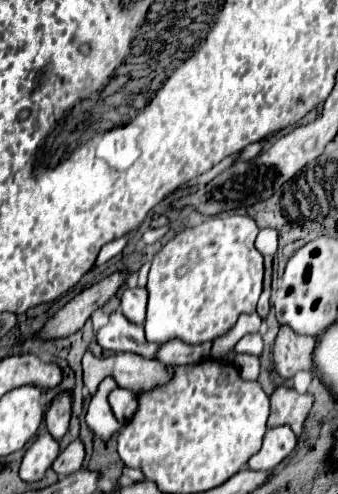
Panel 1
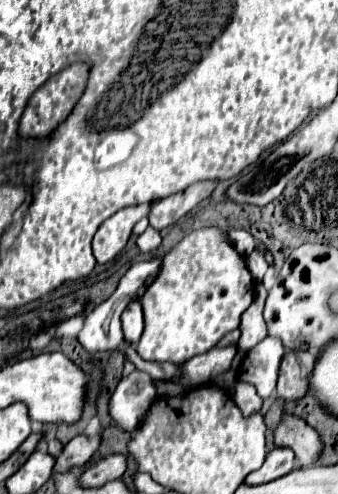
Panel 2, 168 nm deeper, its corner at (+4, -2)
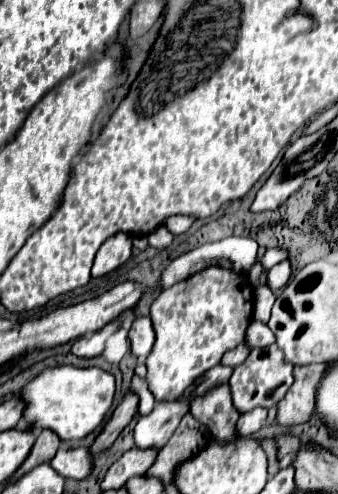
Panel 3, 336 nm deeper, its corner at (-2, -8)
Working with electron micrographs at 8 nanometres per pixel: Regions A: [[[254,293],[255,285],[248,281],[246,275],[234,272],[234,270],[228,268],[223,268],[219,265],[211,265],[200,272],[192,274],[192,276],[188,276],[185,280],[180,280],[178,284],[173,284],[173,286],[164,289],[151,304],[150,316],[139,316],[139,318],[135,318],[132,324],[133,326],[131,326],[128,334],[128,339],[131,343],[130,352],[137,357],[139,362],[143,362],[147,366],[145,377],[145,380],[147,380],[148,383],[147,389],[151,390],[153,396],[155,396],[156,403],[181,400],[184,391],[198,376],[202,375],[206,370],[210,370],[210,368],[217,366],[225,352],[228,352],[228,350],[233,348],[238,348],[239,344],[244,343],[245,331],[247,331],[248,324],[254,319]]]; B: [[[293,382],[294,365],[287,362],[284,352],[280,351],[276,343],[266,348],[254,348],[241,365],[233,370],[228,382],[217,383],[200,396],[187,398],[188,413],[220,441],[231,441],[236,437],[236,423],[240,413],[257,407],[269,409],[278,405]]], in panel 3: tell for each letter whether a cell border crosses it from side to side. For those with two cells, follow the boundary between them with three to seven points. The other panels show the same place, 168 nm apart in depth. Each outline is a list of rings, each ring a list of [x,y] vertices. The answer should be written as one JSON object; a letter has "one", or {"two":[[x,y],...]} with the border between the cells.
{"A":{"two":[[150,316],[155,339],[150,352],[143,362]]},"B":{"two":[[228,382],[233,404],[239,413]]}}

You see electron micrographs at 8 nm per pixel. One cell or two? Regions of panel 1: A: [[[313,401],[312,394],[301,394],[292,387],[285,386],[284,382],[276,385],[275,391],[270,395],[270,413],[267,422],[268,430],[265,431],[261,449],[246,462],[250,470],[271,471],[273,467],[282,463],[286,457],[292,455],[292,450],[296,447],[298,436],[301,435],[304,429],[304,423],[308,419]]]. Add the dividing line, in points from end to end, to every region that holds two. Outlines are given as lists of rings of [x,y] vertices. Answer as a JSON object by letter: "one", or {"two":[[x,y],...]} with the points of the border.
{"A":{"two":[[268,428],[285,424],[297,436]]}}

